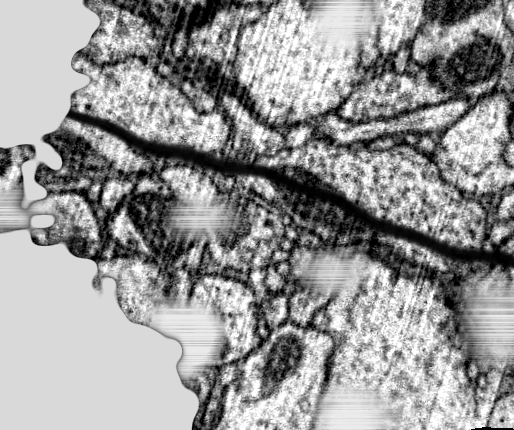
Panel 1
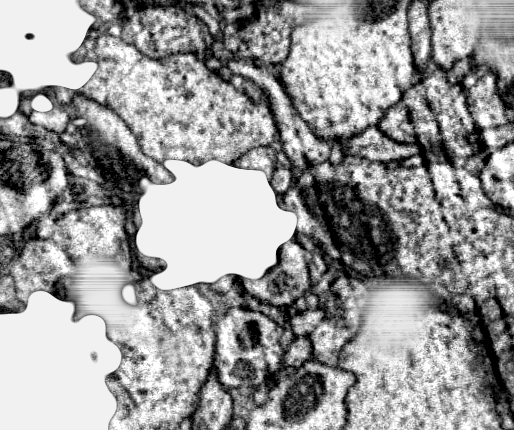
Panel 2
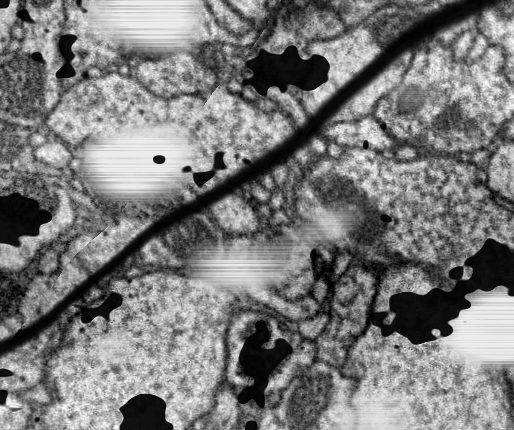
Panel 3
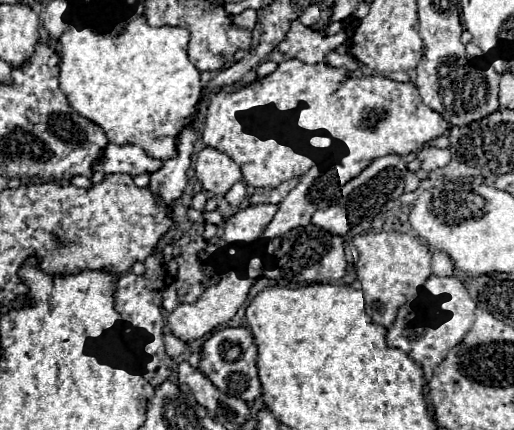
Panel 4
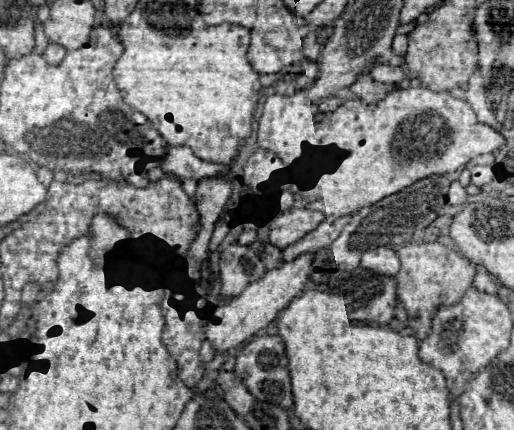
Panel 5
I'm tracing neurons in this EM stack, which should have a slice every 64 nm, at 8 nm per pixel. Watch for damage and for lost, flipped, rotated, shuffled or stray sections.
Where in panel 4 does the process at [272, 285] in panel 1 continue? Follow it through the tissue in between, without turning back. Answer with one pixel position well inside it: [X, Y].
[174, 346]

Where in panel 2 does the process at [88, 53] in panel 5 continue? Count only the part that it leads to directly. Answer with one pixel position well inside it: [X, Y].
[439, 113]

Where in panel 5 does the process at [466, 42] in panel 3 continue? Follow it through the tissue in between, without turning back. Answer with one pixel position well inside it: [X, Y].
[53, 55]

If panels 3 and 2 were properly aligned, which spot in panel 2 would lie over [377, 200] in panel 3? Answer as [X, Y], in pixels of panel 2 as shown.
[372, 208]

